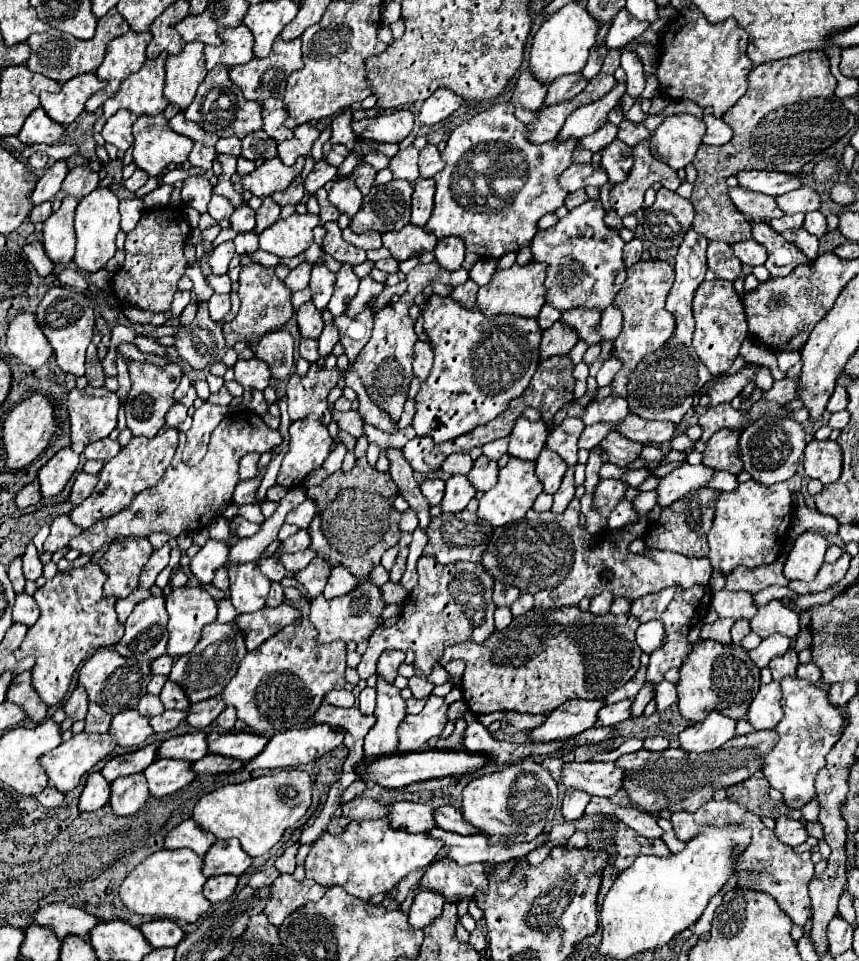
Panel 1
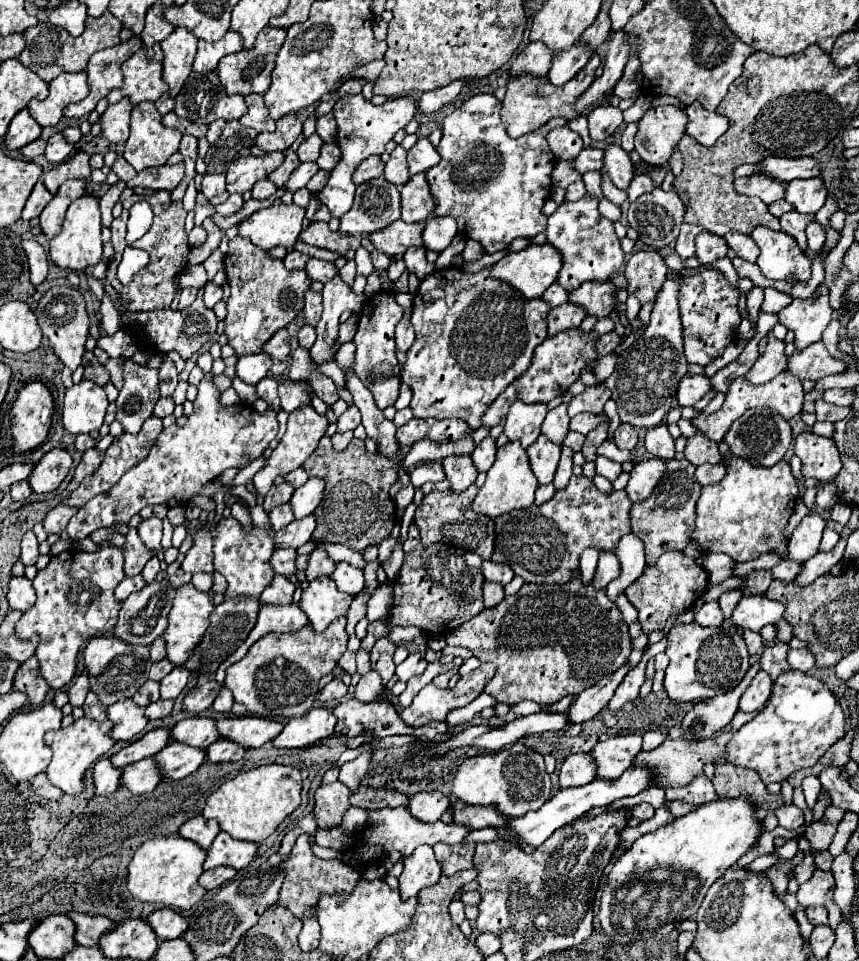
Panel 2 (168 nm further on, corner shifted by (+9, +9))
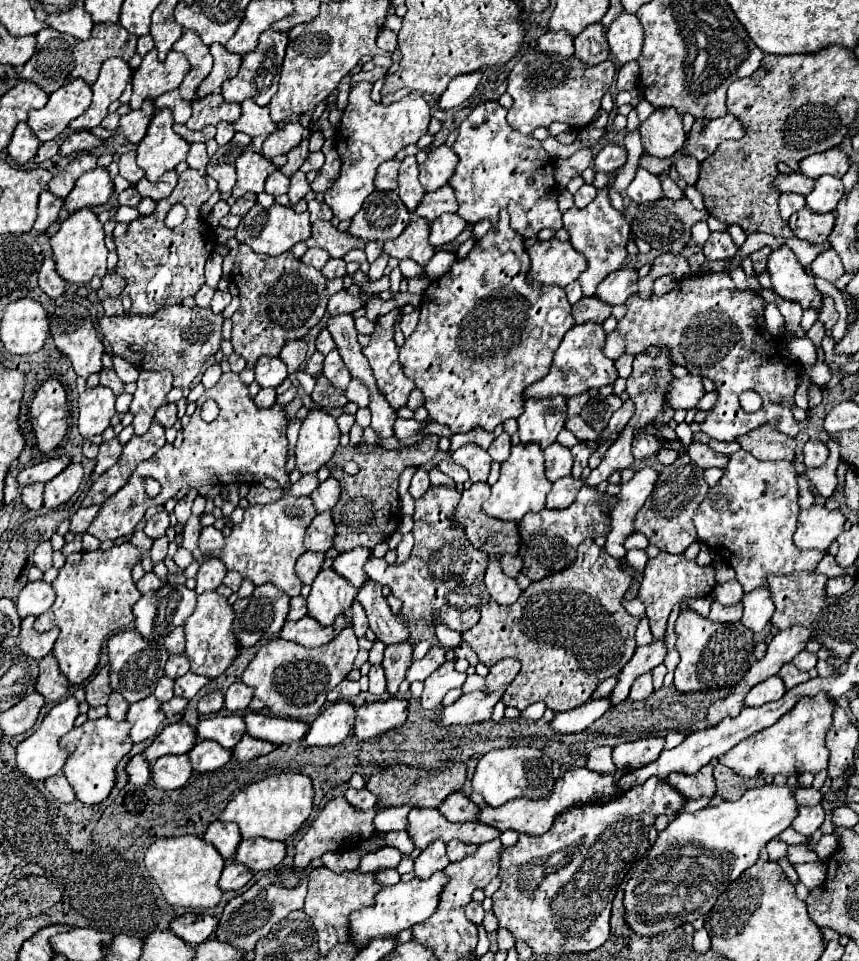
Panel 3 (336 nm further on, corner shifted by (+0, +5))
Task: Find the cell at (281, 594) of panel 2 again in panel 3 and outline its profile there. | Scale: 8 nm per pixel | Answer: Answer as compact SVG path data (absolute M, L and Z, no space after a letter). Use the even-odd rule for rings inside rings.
M296 596L296 598L292 598L292 610L288 614L288 620L296 622L302 616L306 616L306 598L304 596Z

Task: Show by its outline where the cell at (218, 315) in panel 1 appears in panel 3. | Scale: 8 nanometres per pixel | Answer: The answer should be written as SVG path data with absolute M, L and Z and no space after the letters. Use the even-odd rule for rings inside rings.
M216 290L216 294L214 294L214 298L212 298L212 304L210 304L210 308L216 312L216 314L220 314L228 304L230 304L230 300L232 300L232 296L230 296L230 292L220 292L220 290Z

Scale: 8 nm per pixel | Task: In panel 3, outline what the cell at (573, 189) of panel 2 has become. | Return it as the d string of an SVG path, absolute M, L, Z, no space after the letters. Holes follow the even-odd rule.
M584 184L584 186L574 194L574 204L576 204L576 208L586 208L586 206L594 200L596 192L598 192L598 190L596 190L592 184Z

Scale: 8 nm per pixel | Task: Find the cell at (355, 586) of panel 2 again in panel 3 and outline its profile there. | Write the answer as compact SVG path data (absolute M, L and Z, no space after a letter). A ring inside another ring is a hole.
M366 580L366 586L358 590L360 604L364 606L368 620L370 620L370 630L376 634L376 640L384 642L386 646L398 644L398 642L408 642L410 638L410 628L406 620L400 620L390 612L390 606L386 598L382 596L382 586L374 584L372 580Z

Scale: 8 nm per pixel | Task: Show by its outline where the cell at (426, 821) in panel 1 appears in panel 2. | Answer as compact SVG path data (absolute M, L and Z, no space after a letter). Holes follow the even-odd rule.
M419 792L409 798L409 812L421 822L437 822L449 808L449 800L441 792Z

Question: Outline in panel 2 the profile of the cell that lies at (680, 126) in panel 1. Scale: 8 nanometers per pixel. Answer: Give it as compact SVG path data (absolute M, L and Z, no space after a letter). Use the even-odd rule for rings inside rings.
M677 106L649 108L639 120L635 150L653 166L667 166L677 142L685 136L685 112Z

